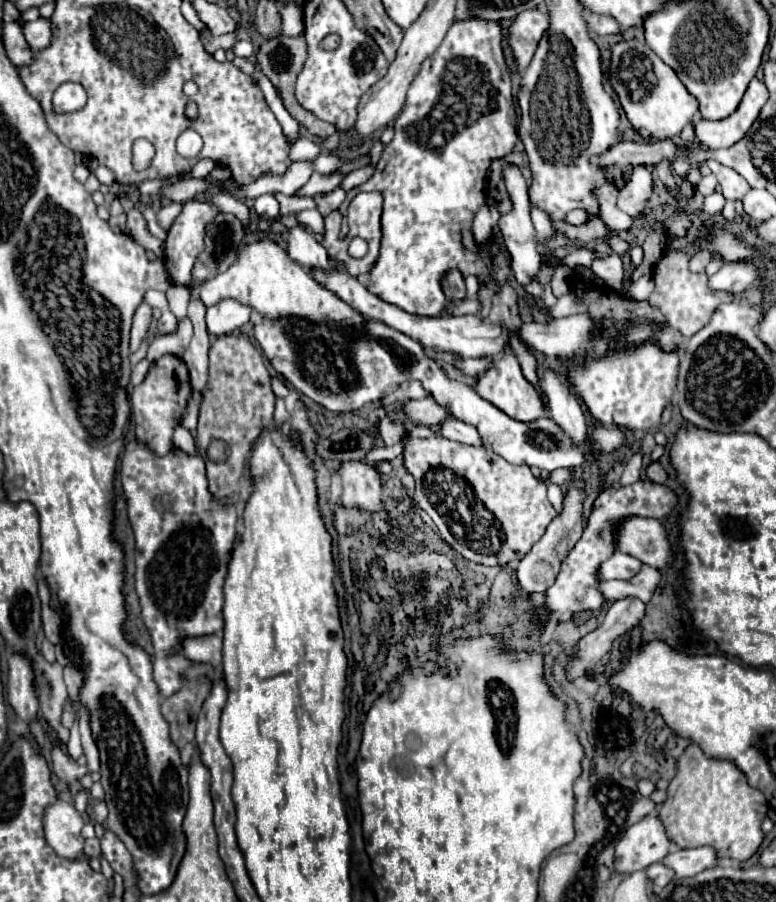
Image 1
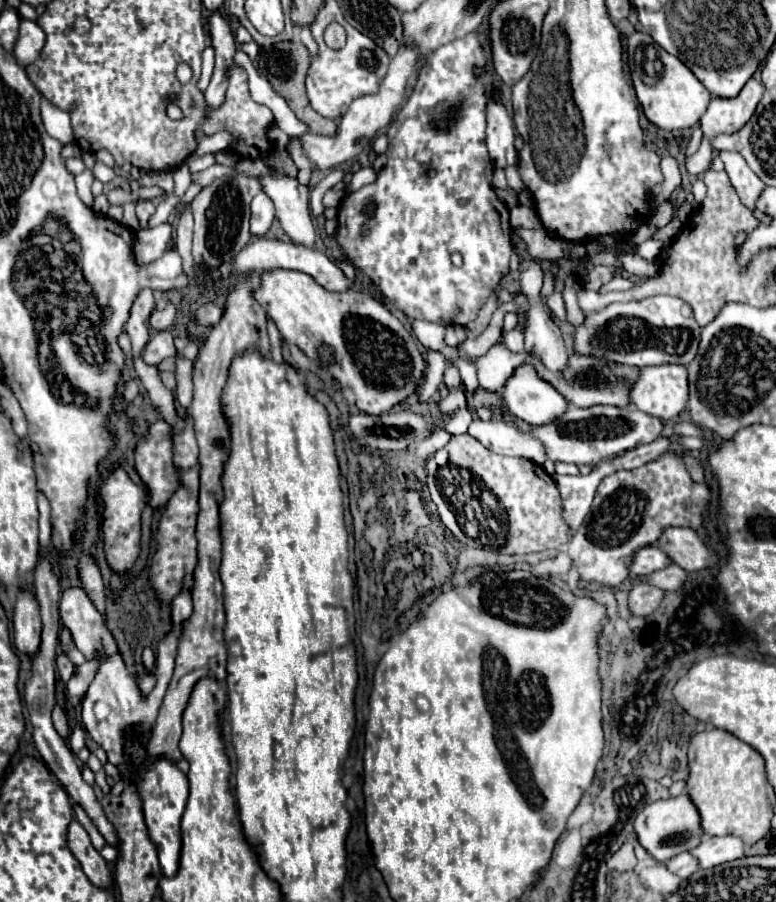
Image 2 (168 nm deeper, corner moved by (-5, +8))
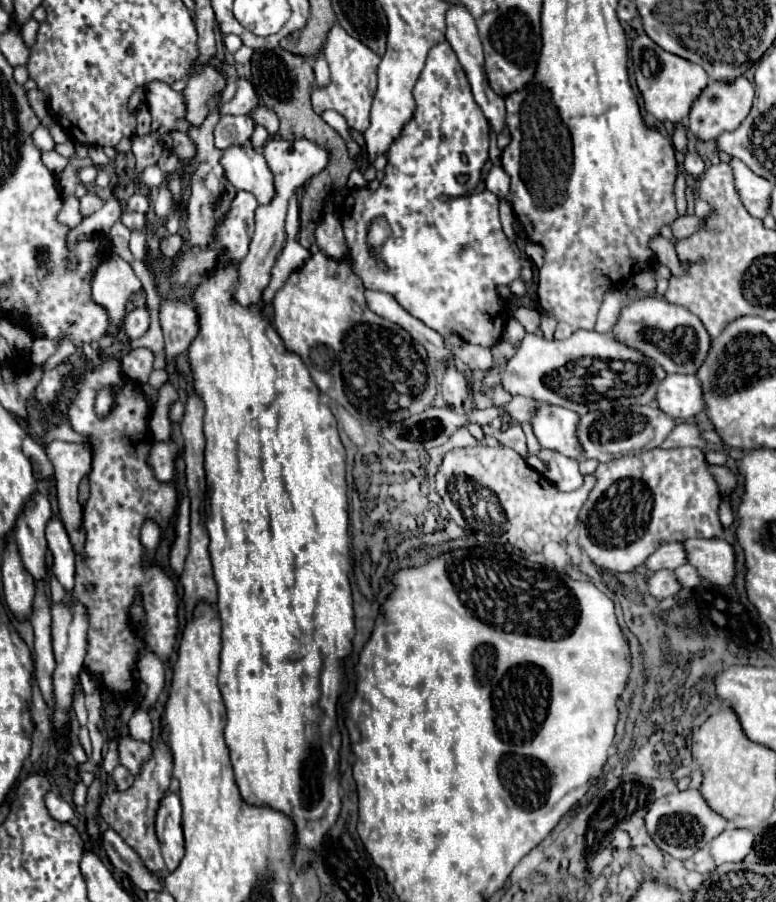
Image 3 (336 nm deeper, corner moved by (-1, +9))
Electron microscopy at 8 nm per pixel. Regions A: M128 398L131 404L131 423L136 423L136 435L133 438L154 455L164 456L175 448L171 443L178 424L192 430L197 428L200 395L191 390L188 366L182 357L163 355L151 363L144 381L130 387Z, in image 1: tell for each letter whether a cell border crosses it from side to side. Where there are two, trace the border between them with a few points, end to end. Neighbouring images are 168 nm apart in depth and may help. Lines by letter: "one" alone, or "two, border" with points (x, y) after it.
A: two, border (192, 391), (185, 404), (185, 409), (181, 413), (179, 423)

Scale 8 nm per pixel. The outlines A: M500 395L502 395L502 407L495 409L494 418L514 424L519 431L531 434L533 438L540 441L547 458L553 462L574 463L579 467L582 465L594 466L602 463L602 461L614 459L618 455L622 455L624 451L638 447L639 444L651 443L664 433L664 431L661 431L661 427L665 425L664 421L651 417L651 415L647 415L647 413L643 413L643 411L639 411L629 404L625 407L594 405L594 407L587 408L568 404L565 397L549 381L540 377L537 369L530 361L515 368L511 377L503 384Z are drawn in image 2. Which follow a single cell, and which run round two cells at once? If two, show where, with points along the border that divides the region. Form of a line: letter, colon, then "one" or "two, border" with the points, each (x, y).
A: two, border (568, 404), (561, 414), (544, 424), (531, 424), (502, 408)

